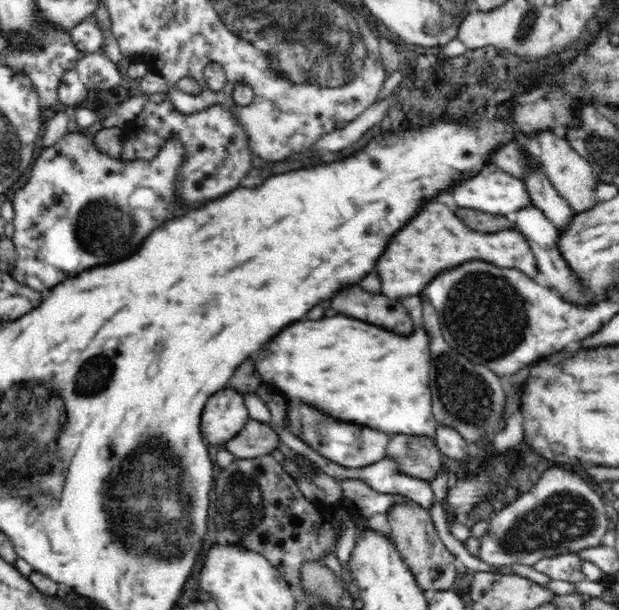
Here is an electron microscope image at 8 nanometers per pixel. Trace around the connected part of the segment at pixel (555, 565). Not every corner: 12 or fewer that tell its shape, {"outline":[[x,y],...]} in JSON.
{"outline":[[578,552],[538,559],[532,567],[571,583],[586,580]]}

